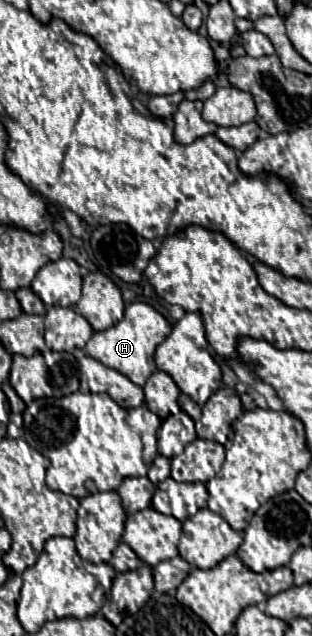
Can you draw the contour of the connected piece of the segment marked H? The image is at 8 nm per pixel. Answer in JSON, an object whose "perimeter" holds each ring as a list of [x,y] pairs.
{"perimeter":[[[137,301],[137,303],[131,303],[125,307],[123,321],[119,321],[117,325],[109,327],[105,331],[93,333],[93,337],[85,345],[85,351],[93,359],[101,361],[103,365],[129,377],[135,385],[145,385],[147,377],[157,369],[153,353],[155,353],[157,345],[167,339],[169,333],[171,333],[169,321],[159,311],[155,311],[149,303]]]}

